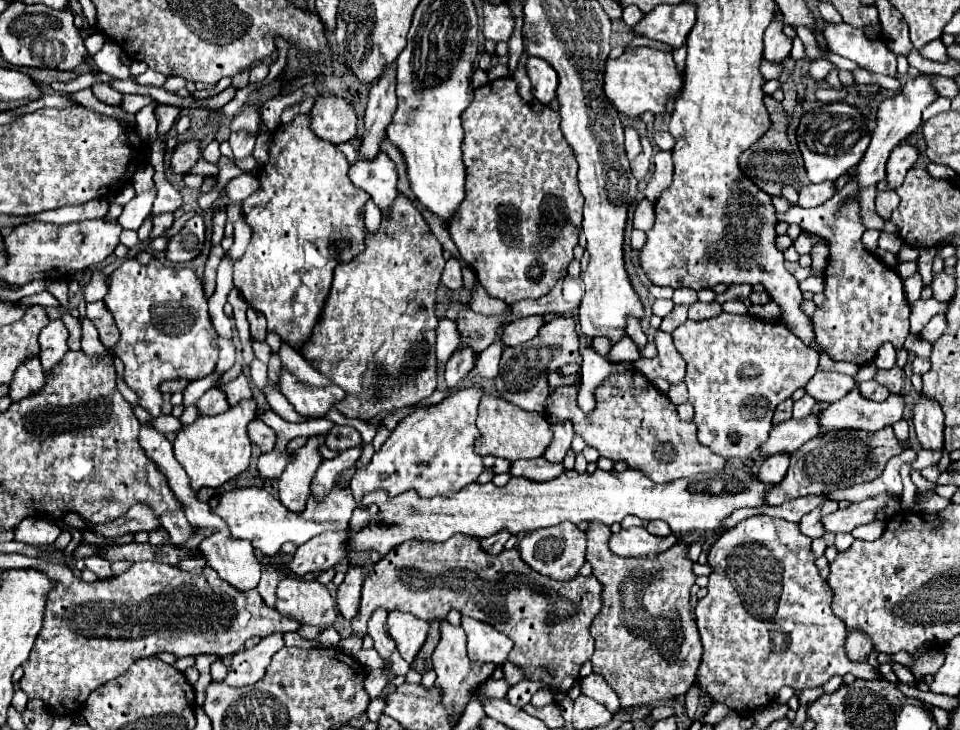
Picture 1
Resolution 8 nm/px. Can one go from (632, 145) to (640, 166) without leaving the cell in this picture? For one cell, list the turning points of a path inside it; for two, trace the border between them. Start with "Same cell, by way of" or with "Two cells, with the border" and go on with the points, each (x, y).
Two cells, with the border (630, 161), (633, 161), (642, 152), (642, 144), (640, 141), (640, 137)

